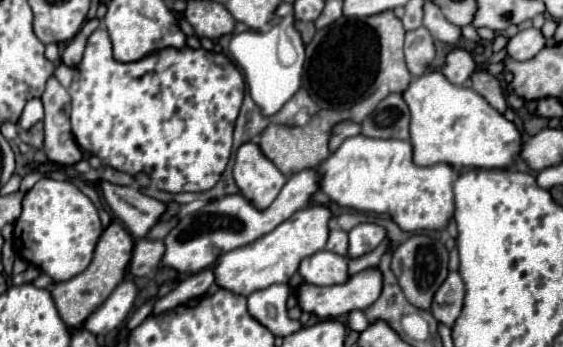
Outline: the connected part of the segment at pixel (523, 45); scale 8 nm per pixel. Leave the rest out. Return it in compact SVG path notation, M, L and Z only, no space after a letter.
M537 28L519 30L507 42L507 56L513 60L529 60L545 48L545 36Z

